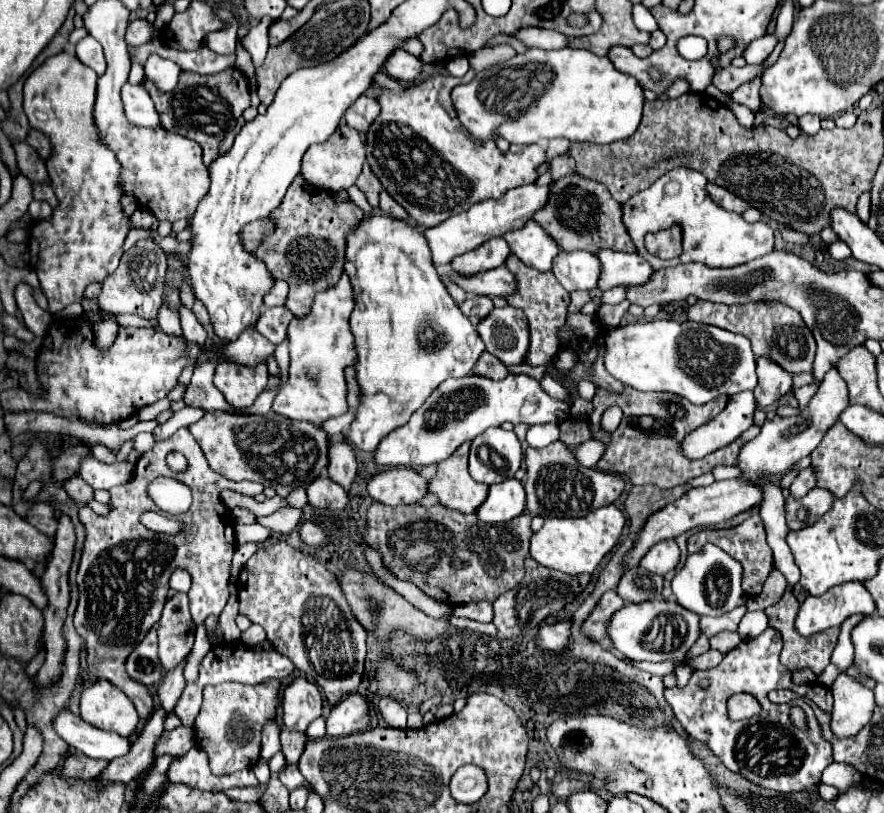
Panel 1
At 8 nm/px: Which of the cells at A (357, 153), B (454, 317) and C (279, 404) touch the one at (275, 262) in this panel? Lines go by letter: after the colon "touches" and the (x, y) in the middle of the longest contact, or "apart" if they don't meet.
A: touches (313, 185)
B: touches (347, 241)
C: touches (315, 295)

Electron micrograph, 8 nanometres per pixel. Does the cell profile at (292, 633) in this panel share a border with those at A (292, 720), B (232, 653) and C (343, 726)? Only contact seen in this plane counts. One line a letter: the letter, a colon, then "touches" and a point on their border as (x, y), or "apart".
A: touches (314, 683)
B: touches (286, 657)
C: touches (344, 698)

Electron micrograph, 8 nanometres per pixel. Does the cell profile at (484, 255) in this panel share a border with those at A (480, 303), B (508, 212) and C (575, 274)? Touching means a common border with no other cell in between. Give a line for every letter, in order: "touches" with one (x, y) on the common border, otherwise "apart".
A: apart
B: touches (473, 249)
C: apart

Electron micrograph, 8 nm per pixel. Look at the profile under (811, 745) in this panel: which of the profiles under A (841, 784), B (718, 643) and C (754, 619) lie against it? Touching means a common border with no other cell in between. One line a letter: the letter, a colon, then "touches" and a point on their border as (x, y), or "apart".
A: touches (824, 770)
B: touches (735, 647)
C: touches (757, 635)

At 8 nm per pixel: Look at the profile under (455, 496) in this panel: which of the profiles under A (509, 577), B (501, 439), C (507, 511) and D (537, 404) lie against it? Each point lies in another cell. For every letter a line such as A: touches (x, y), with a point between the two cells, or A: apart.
A: touches (456, 509)
B: touches (469, 471)
C: touches (483, 500)
D: touches (452, 452)

